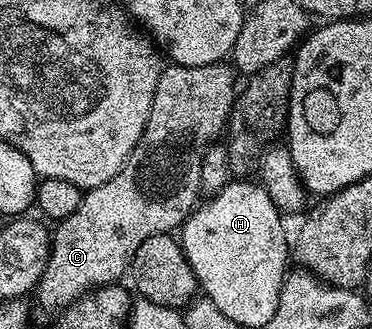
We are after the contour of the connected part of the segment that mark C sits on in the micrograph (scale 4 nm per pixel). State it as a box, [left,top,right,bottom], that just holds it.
[37,62,237,313]

